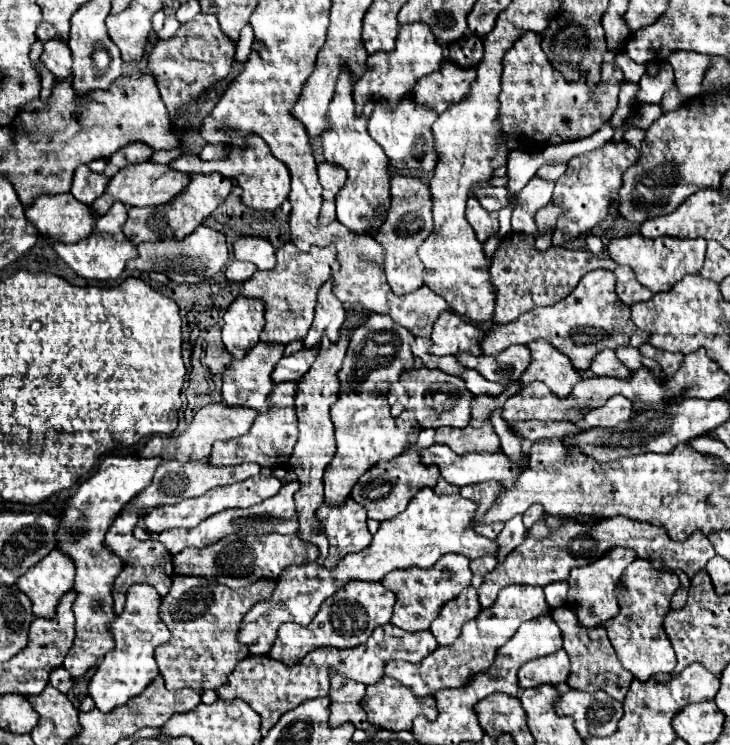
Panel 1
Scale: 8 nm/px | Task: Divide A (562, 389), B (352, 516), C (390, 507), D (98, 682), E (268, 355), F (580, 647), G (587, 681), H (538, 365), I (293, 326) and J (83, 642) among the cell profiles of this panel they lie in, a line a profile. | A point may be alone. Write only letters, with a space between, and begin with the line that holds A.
A H
B
C
D
E
F G
I
J

